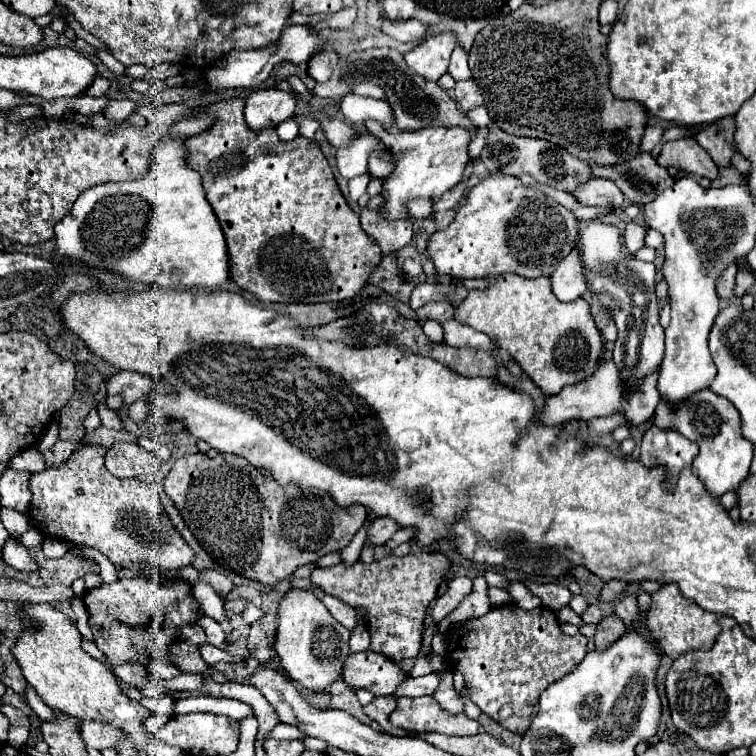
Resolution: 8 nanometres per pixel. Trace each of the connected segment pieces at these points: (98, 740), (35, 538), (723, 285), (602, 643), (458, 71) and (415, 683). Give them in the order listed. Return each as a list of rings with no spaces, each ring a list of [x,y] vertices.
[[[80,720],[78,730],[82,734],[86,748],[96,748],[96,750],[110,748],[112,742],[116,742],[116,738],[120,738],[120,730],[112,730],[110,726],[104,726],[94,720],[84,720],[84,722]]]
[[[30,528],[28,532],[24,532],[24,534],[20,534],[20,536],[14,536],[14,540],[18,542],[18,544],[22,544],[24,548],[36,548],[36,546],[42,546],[42,542],[44,542],[44,536],[38,532],[38,530],[34,530],[34,528]]]
[[[730,262],[728,268],[722,272],[724,276],[718,278],[716,290],[718,290],[718,296],[720,296],[722,300],[730,300],[730,298],[732,298],[732,292],[734,292],[734,276],[736,276],[736,272],[738,272],[736,262]]]
[[[606,616],[606,618],[602,618],[602,622],[598,624],[598,632],[594,636],[596,650],[604,650],[604,648],[612,646],[624,634],[626,634],[626,626],[624,626],[624,622],[618,616]]]
[[[456,46],[456,50],[452,52],[452,60],[450,60],[450,76],[458,82],[458,80],[470,80],[470,68],[468,68],[468,56],[462,50],[462,46]]]
[[[438,672],[426,674],[422,678],[406,678],[394,692],[394,698],[402,698],[402,696],[424,696],[424,694],[434,694],[434,690],[440,684],[440,676]]]

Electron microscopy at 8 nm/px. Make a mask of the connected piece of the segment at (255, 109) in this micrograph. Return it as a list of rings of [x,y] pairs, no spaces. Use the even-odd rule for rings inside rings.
[[[278,88],[254,90],[246,98],[244,118],[252,130],[276,128],[280,122],[294,116],[296,96],[290,92],[282,92]]]

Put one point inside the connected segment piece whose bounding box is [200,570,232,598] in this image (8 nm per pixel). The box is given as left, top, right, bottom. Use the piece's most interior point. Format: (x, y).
(219, 582)

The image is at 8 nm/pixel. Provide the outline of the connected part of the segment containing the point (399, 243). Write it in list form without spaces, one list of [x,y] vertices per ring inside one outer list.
[[[362,208],[360,212],[362,230],[372,236],[378,246],[382,248],[382,254],[390,254],[412,240],[412,222],[410,220],[384,220],[380,210]]]

